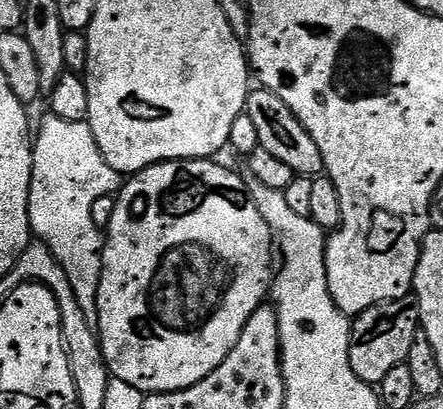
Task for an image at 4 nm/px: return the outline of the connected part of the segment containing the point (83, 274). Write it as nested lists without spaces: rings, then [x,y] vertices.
[[[47,114],[42,128],[37,128],[33,145],[34,172],[28,201],[31,232],[41,246],[50,250],[50,256],[68,277],[88,325],[97,328],[104,231],[96,225],[94,206],[119,190],[120,173],[108,165],[86,121],[64,121]]]

